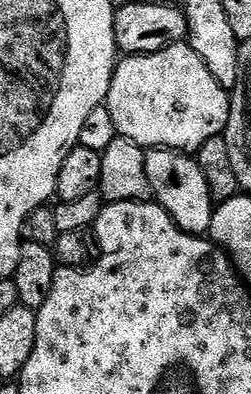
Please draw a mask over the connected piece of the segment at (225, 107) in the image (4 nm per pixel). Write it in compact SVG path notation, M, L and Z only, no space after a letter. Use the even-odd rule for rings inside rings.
M167 43L159 49L156 53L150 53L150 51L144 51L138 55L132 56L127 59L127 62L123 65L123 71L119 79L120 83L123 84L119 93L123 101L121 105L122 110L126 113L127 117L131 121L131 128L134 136L139 136L138 140L147 147L162 147L164 149L170 149L172 151L184 151L183 149L195 149L198 145L203 145L206 141L211 141L227 124L231 121L231 101L227 98L227 93L223 90L223 85L218 81L217 78L211 74L211 69L207 66L209 64L208 58L204 56L202 52L195 48L194 44L191 43Z

